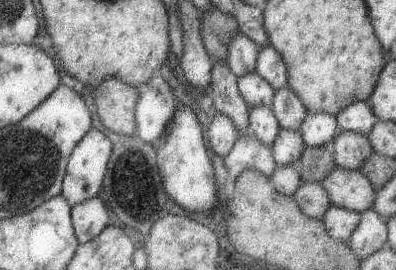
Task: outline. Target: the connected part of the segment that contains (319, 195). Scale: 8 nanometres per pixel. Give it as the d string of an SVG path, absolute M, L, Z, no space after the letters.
M301 182L292 197L304 215L320 221L330 205L326 190L318 182Z

